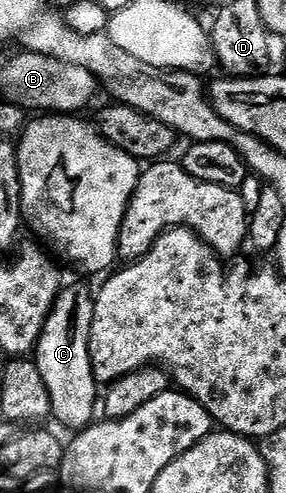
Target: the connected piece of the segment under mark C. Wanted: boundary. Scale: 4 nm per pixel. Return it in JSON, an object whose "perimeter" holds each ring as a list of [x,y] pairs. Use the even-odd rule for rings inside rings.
{"perimeter":[[[66,284],[57,296],[35,351],[39,375],[43,375],[47,395],[51,395],[52,416],[72,431],[94,424],[96,413],[99,413],[99,386],[91,367],[89,350],[94,300],[94,294],[91,289],[89,293],[87,286]]]}

